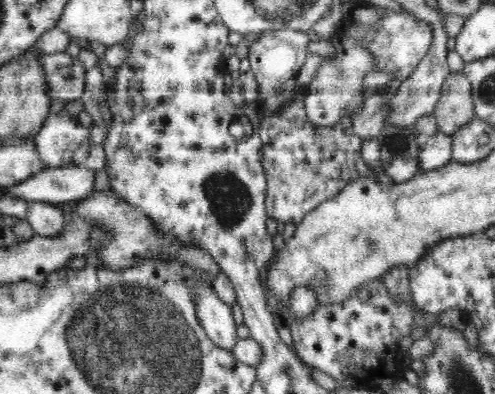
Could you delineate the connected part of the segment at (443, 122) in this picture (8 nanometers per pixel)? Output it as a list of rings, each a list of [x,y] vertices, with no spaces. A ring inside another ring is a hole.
[[[449,72],[441,88],[440,98],[436,101],[433,116],[437,121],[437,130],[447,136],[454,136],[468,126],[475,116],[472,89],[466,75]]]

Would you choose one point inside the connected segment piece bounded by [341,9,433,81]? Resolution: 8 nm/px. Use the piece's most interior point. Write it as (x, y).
(398, 42)

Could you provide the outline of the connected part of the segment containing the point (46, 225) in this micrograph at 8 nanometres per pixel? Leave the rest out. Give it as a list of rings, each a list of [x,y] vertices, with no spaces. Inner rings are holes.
[[[28,202],[25,219],[32,225],[32,230],[45,237],[56,236],[64,230],[67,216],[64,207],[45,202]]]

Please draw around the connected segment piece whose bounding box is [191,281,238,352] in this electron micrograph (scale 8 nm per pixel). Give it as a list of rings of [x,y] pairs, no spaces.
[[[194,281],[193,294],[195,294],[195,311],[199,323],[206,331],[213,343],[231,352],[238,335],[236,335],[236,322],[232,314],[232,307],[220,297],[212,285],[202,281]]]

